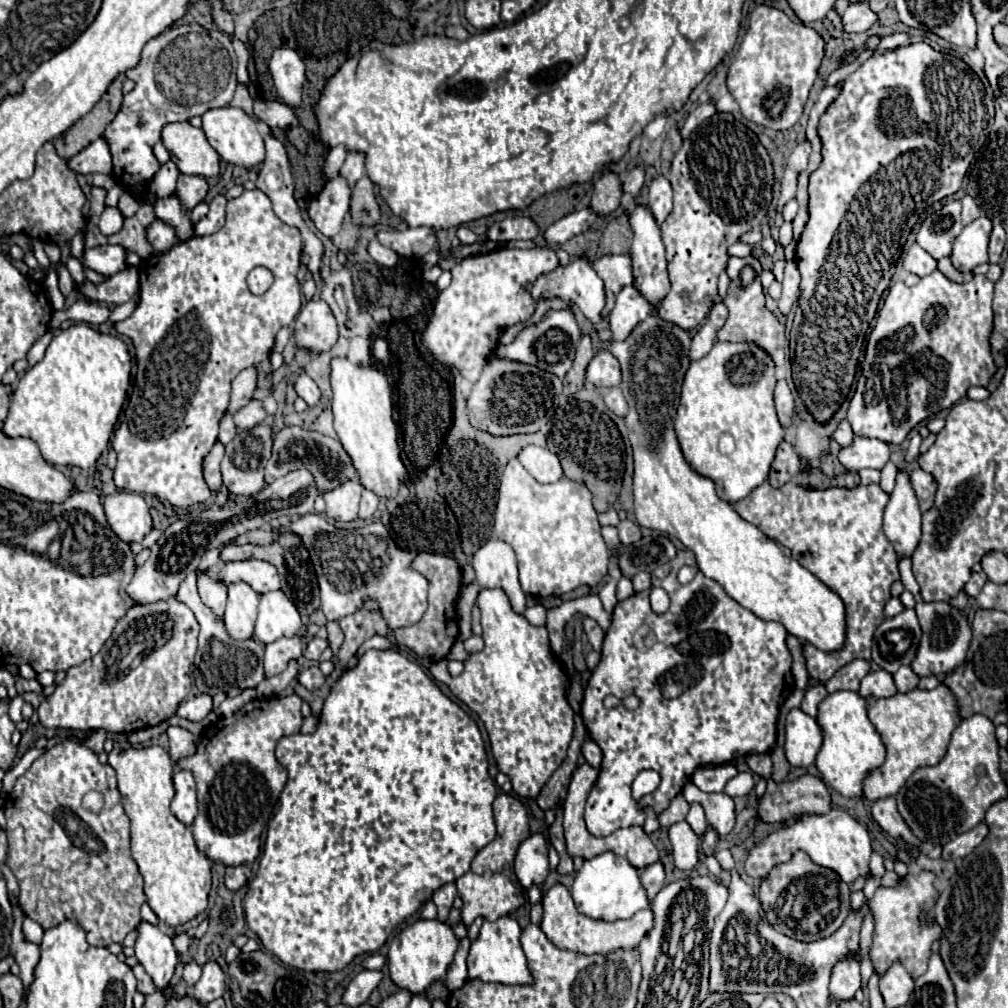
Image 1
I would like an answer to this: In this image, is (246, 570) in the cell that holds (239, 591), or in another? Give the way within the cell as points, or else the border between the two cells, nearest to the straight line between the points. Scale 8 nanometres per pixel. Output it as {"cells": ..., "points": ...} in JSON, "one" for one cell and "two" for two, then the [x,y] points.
{"cells":"two","points":[[227,585],[239,581],[246,582],[246,584],[250,584],[261,595]]}

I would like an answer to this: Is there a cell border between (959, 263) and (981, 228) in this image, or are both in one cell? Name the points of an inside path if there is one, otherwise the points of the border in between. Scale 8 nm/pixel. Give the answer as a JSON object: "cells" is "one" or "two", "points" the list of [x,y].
{"cells":"one","points":[[967,247]]}

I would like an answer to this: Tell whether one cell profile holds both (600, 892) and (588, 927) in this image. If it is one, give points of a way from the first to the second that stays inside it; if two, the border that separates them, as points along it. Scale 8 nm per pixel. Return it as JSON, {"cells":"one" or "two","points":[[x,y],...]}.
{"cells":"two","points":[[572,891],[572,898],[576,903],[578,912],[590,918],[607,921],[628,919],[636,912],[651,907]]}

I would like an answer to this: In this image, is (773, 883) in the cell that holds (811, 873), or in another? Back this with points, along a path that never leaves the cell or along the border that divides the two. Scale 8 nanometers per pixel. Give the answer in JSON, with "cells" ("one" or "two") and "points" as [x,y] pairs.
{"cells":"one","points":[[789,870]]}

